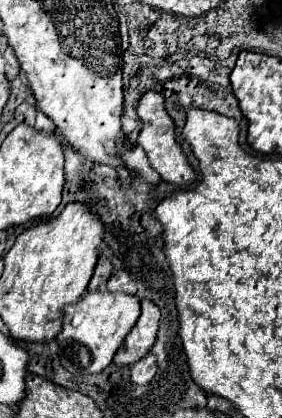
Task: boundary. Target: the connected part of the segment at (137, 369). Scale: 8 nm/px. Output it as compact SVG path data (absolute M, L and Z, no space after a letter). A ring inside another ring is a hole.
M148 353L144 359L140 359L136 365L132 365L130 375L132 375L132 383L148 385L152 381L152 377L156 375L156 355Z

